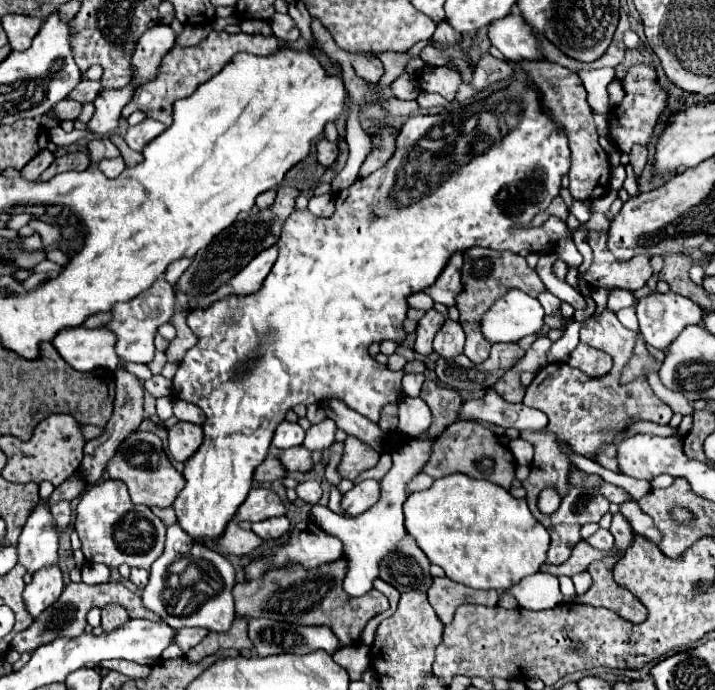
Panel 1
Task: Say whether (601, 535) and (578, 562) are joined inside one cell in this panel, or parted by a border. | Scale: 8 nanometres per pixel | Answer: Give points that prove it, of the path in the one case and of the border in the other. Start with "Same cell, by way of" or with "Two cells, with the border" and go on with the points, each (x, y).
Two cells, with the border (587, 541), (594, 545), (595, 548), (603, 550), (608, 550), (610, 549), (610, 547), (613, 547), (614, 545)

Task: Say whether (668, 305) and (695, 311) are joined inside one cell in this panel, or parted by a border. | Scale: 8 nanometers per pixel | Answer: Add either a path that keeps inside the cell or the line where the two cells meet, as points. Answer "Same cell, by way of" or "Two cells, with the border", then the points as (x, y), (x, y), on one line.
Same cell, by way of (681, 308)

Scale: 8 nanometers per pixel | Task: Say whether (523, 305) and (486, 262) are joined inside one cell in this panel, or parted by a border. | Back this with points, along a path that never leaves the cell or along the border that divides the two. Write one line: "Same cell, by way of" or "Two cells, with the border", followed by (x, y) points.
Two cells, with the border (482, 318), (489, 311), (489, 308), (499, 298), (504, 297), (511, 288), (520, 288), (528, 295), (536, 296)

